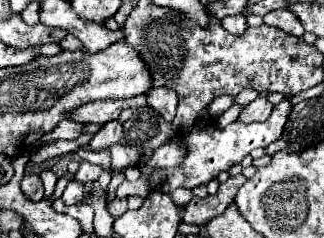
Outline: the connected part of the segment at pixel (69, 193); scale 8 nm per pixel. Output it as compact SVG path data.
M73 180L65 188L61 199L66 205L74 205L84 198L84 184Z

